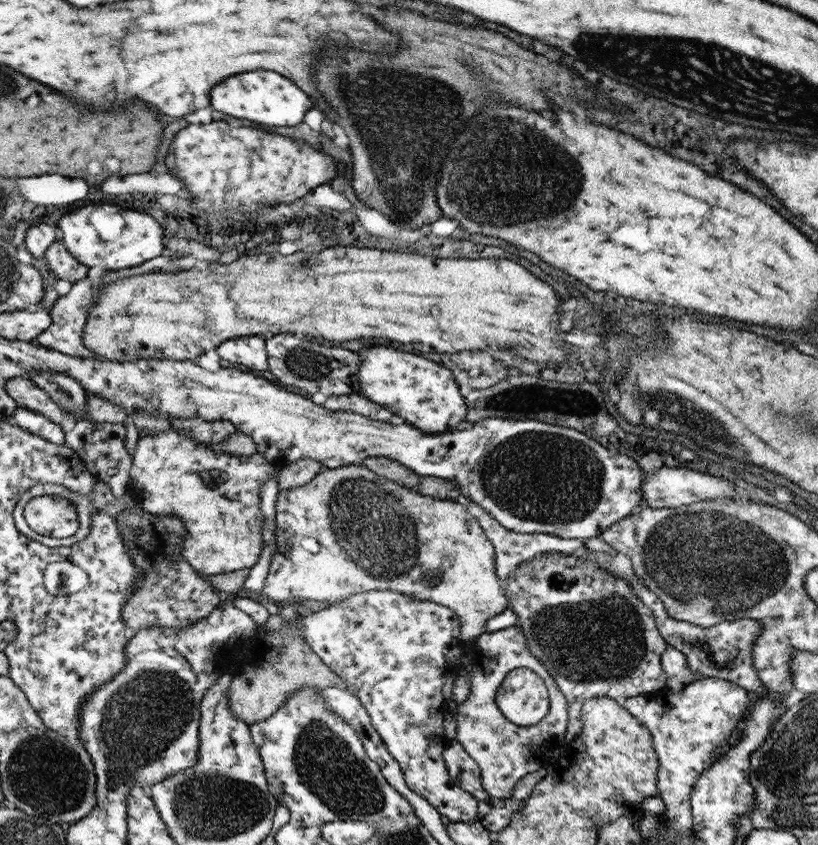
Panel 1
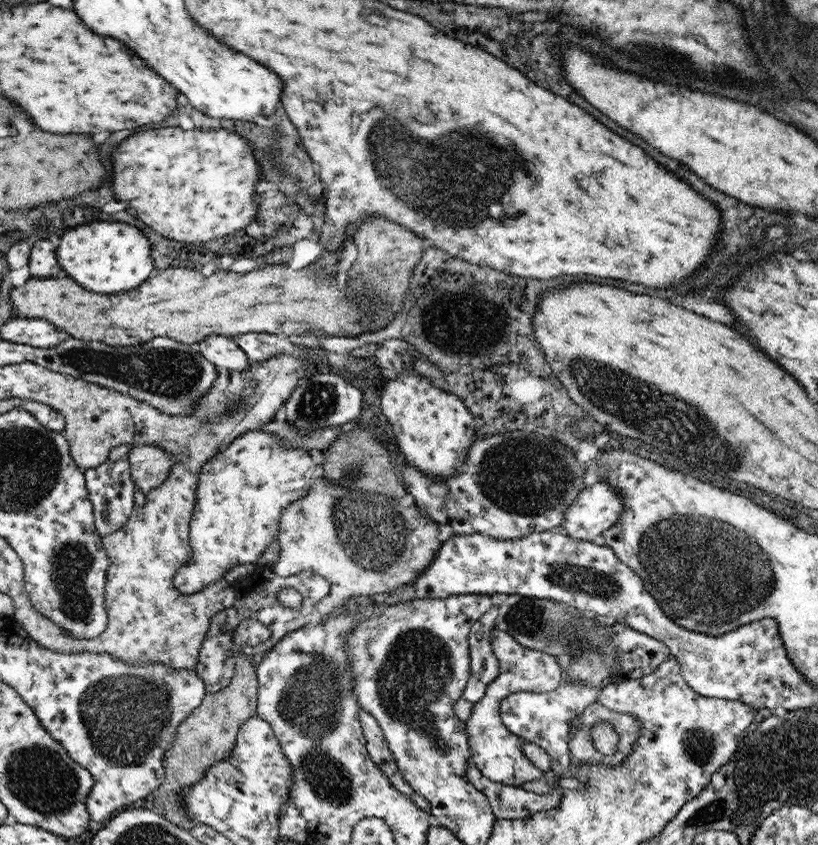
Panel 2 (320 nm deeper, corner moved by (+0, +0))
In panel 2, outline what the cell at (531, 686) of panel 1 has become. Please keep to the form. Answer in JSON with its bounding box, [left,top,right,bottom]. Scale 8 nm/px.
[500,679,598,778]

